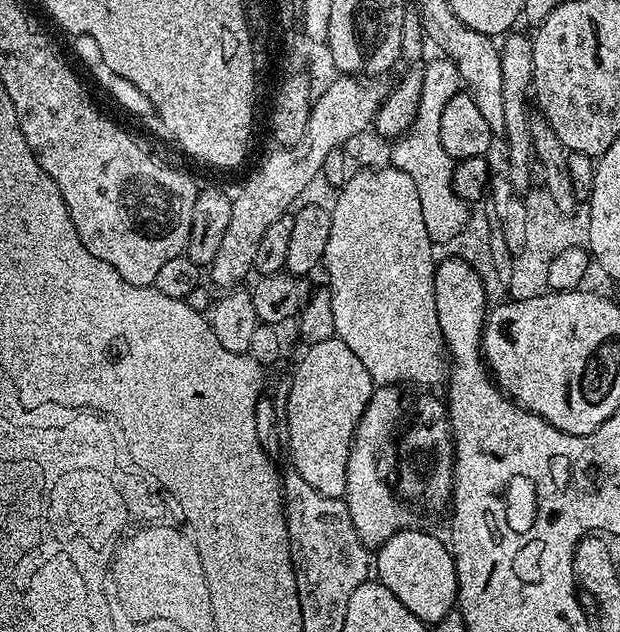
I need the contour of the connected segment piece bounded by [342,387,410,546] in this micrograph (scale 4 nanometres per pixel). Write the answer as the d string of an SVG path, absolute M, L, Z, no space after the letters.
M377 387L373 391L370 402L360 415L360 421L356 423L356 433L352 435L352 446L348 450L348 465L346 466L346 490L342 497L344 504L350 510L350 522L354 522L354 530L358 532L358 538L369 546L379 546L386 542L386 538L393 536L395 532L401 532L409 527L407 503L398 499L384 481L380 473L380 464L376 459L380 451L388 444L396 423L400 420L400 392L396 388Z

